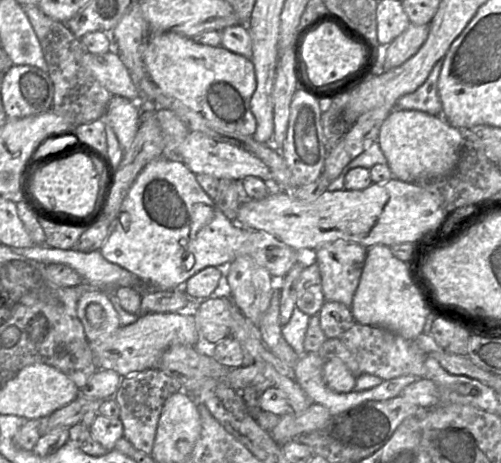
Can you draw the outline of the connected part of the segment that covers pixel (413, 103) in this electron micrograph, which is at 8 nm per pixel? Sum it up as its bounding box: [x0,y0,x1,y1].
[395,59,443,116]

